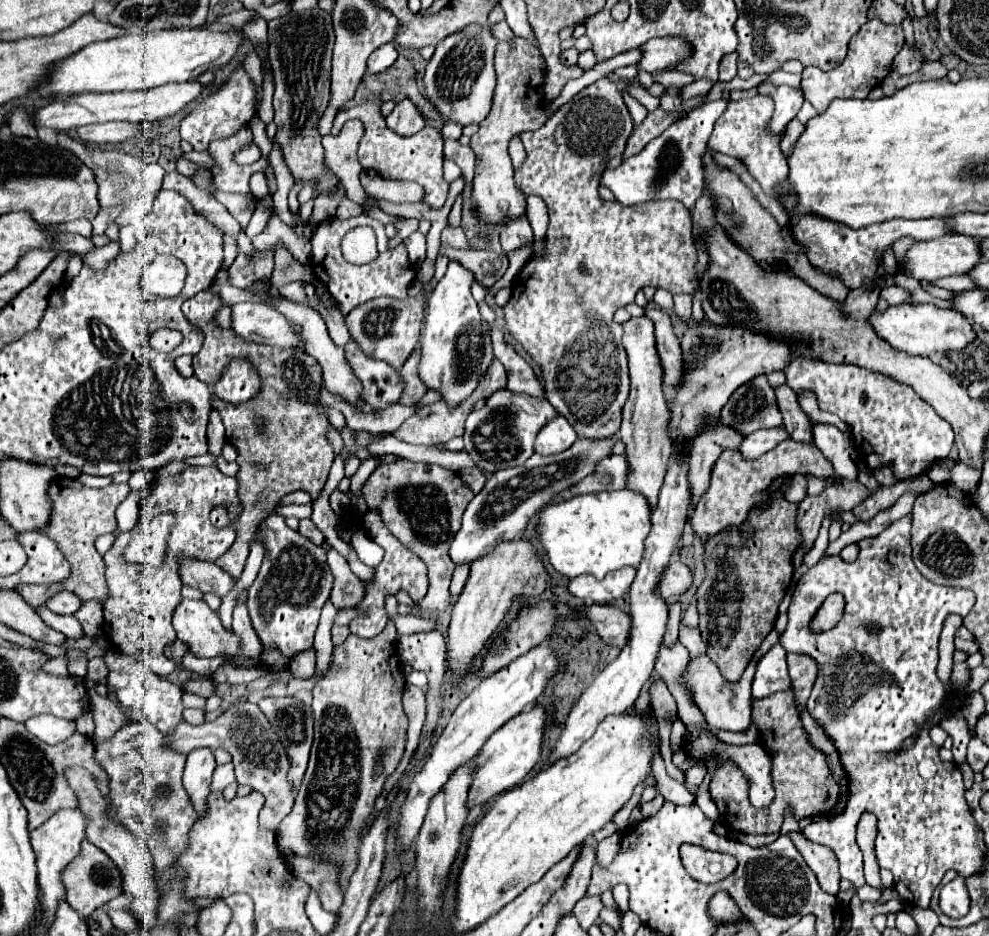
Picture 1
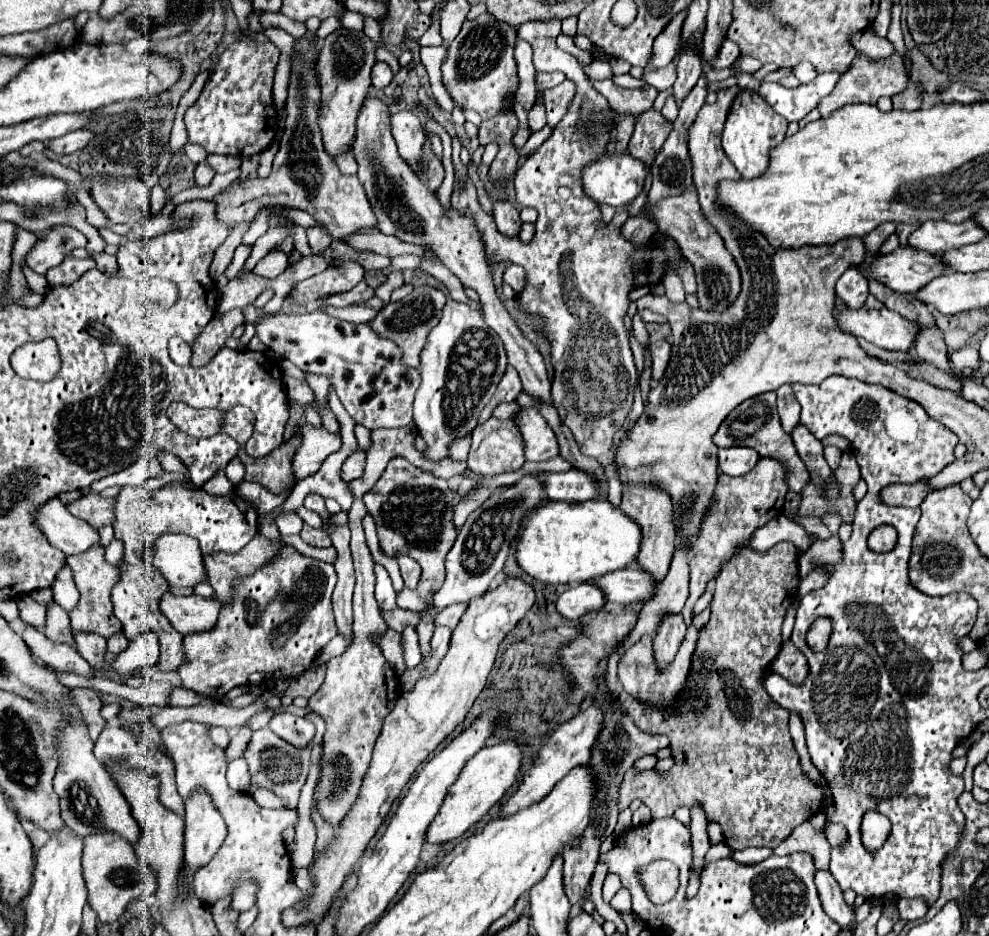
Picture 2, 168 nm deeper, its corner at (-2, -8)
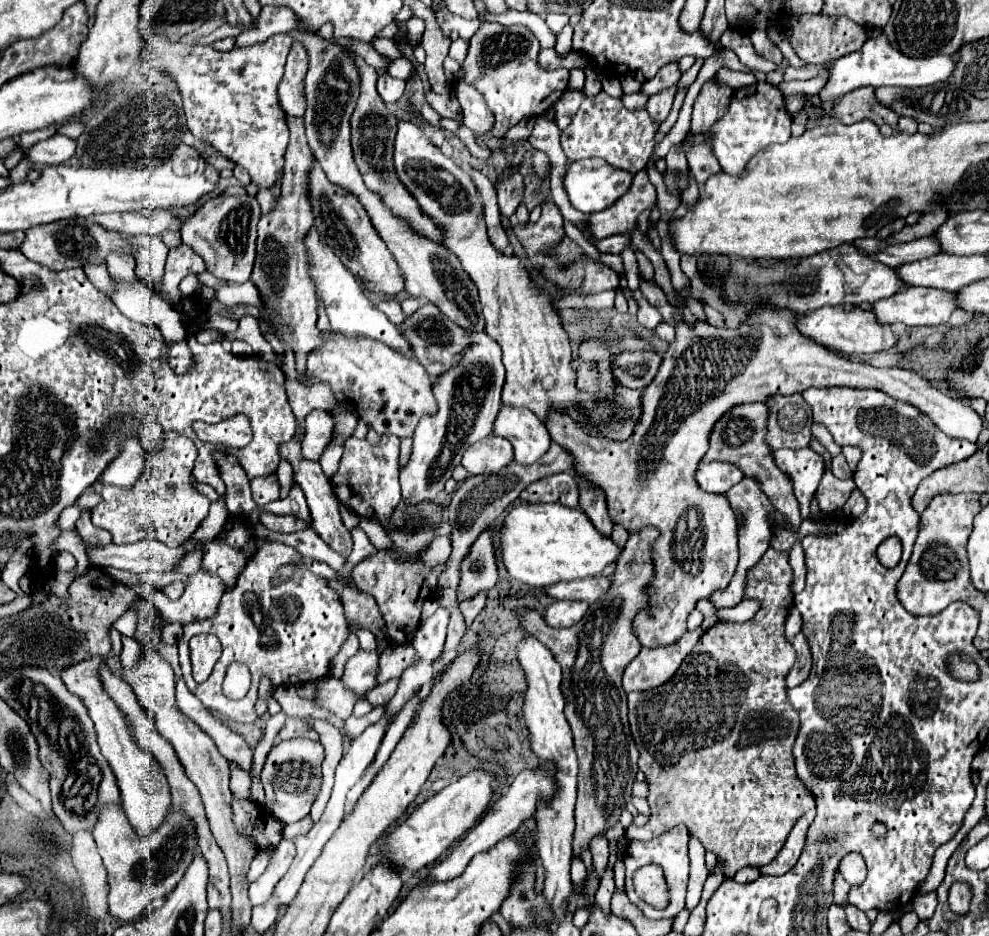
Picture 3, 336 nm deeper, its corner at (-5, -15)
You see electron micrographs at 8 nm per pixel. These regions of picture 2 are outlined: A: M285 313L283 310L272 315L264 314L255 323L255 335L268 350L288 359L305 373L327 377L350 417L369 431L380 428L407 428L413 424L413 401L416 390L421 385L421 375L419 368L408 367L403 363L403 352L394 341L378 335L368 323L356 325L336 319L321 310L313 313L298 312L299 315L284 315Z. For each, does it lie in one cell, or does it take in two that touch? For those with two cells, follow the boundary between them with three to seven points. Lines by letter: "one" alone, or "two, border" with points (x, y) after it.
A: one

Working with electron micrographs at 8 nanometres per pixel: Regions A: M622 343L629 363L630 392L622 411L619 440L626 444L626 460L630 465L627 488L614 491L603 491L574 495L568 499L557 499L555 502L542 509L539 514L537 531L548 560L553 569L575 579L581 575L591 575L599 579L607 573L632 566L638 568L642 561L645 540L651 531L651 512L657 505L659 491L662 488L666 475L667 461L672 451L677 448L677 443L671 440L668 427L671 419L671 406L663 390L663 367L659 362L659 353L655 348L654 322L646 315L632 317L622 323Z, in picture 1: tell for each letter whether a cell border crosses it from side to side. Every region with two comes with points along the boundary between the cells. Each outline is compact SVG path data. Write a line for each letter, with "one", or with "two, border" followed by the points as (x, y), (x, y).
A: two, border (626, 488), (632, 488), (639, 492), (647, 500), (652, 510)

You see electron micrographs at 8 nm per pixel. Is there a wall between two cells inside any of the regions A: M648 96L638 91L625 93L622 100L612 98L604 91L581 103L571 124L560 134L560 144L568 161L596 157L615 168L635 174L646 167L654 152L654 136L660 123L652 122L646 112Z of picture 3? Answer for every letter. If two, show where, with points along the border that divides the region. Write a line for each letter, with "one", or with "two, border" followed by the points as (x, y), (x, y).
A: two, border (622, 100), (621, 102), (630, 110), (645, 108)

